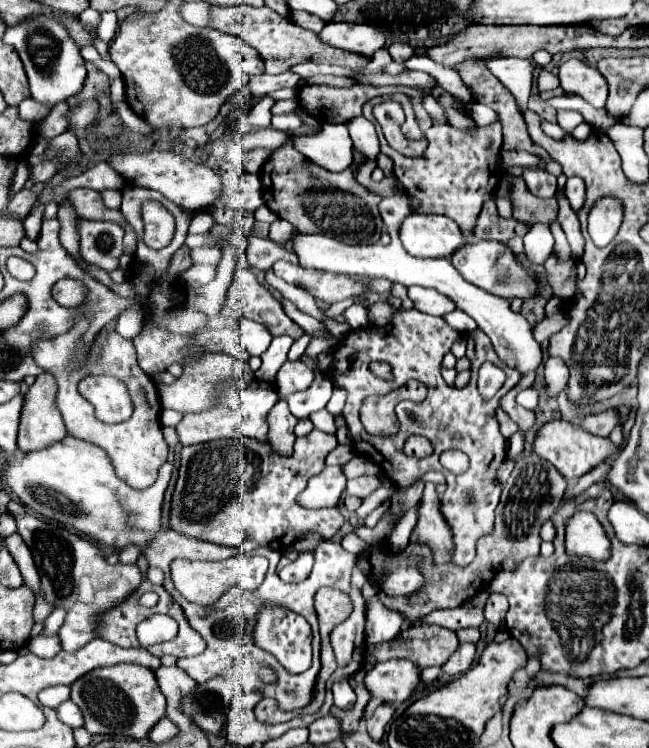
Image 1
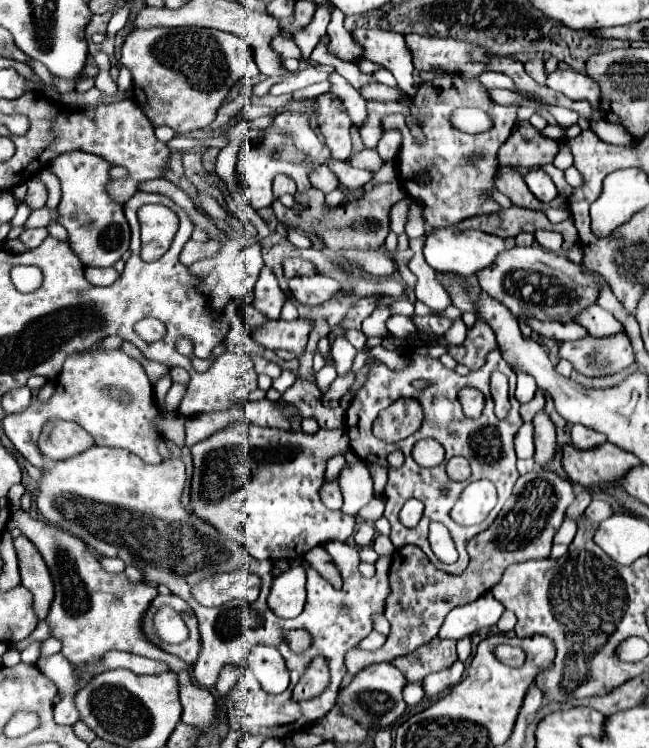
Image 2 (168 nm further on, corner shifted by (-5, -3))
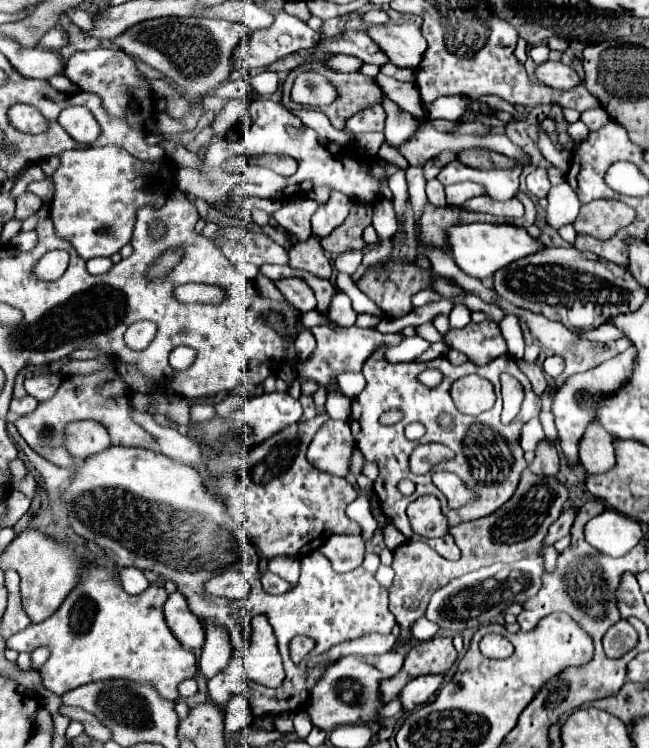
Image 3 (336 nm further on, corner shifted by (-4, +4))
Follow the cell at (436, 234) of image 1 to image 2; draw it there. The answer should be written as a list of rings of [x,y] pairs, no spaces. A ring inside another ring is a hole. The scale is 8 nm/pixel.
[[[452,227],[434,229],[424,241],[424,259],[436,271],[456,271],[460,275],[474,275],[476,271],[488,267],[494,257],[506,249],[506,239],[484,233],[484,231],[460,231]]]

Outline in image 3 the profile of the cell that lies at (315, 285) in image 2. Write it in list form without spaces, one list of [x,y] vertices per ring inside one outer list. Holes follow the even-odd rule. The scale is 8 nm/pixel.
[[[279,278],[279,282],[273,282],[273,284],[285,296],[285,300],[291,302],[297,310],[301,310],[301,312],[315,310],[315,306],[317,306],[315,294],[301,278]]]

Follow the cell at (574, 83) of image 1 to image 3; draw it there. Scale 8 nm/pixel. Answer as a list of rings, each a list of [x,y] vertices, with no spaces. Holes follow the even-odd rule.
[[[547,60],[541,66],[537,66],[535,78],[541,84],[545,84],[549,88],[559,88],[559,90],[569,90],[569,88],[581,84],[579,76],[575,74],[575,70],[571,66],[567,66],[563,62],[553,62],[553,60]]]

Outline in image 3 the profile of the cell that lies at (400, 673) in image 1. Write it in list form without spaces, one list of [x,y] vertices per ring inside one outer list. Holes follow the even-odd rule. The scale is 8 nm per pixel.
[[[387,652],[381,656],[353,656],[353,658],[341,658],[327,666],[327,670],[321,674],[312,689],[306,708],[313,726],[331,732],[337,726],[343,724],[357,724],[357,722],[369,722],[369,718],[375,716],[381,704],[379,694],[379,682],[385,678],[391,678],[395,672],[399,672],[403,666],[403,654],[401,652]]]

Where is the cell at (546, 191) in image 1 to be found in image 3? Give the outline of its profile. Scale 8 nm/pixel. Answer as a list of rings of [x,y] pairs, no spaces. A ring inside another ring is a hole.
[[[535,168],[529,176],[527,176],[527,188],[533,196],[537,198],[545,198],[549,188],[551,188],[551,182],[547,178],[547,170],[545,168]]]

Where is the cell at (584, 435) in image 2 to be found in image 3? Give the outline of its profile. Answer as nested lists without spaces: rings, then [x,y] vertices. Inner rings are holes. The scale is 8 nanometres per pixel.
[[[591,424],[581,440],[581,464],[591,474],[601,474],[615,466],[613,440],[601,424]]]

